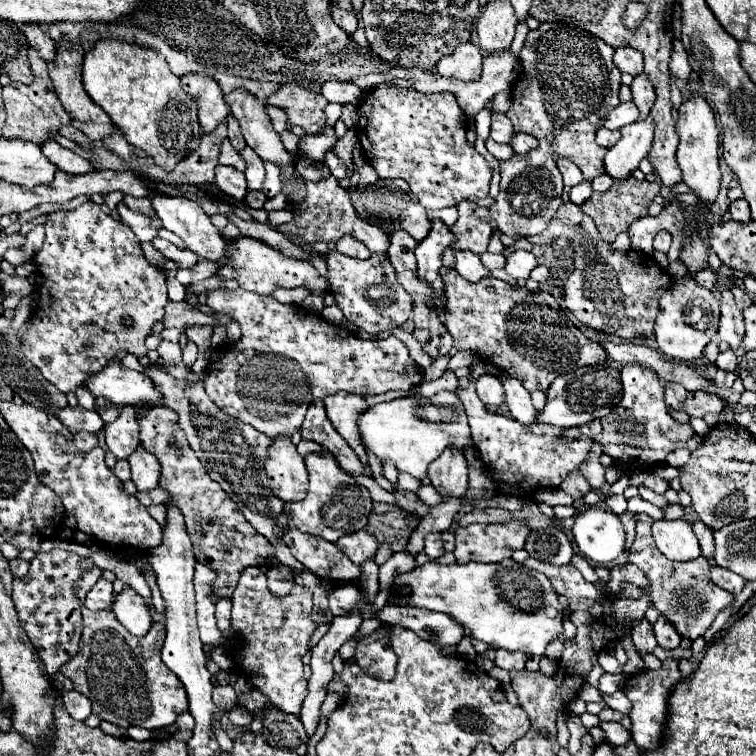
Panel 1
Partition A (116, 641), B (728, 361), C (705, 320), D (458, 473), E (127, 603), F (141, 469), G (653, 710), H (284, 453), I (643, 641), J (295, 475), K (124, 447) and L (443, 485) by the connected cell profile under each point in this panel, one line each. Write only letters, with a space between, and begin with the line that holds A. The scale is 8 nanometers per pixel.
A
B
C
D L
E
F
G
H J
I
K

